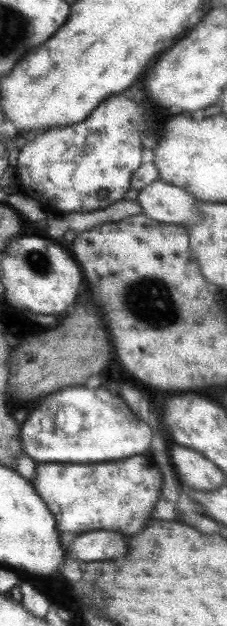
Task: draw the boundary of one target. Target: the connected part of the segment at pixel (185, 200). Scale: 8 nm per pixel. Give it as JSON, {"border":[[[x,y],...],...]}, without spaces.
{"border":[[[162,180],[152,182],[137,192],[135,200],[140,205],[141,213],[156,222],[178,225],[193,223],[201,217],[197,212],[196,198]]]}

